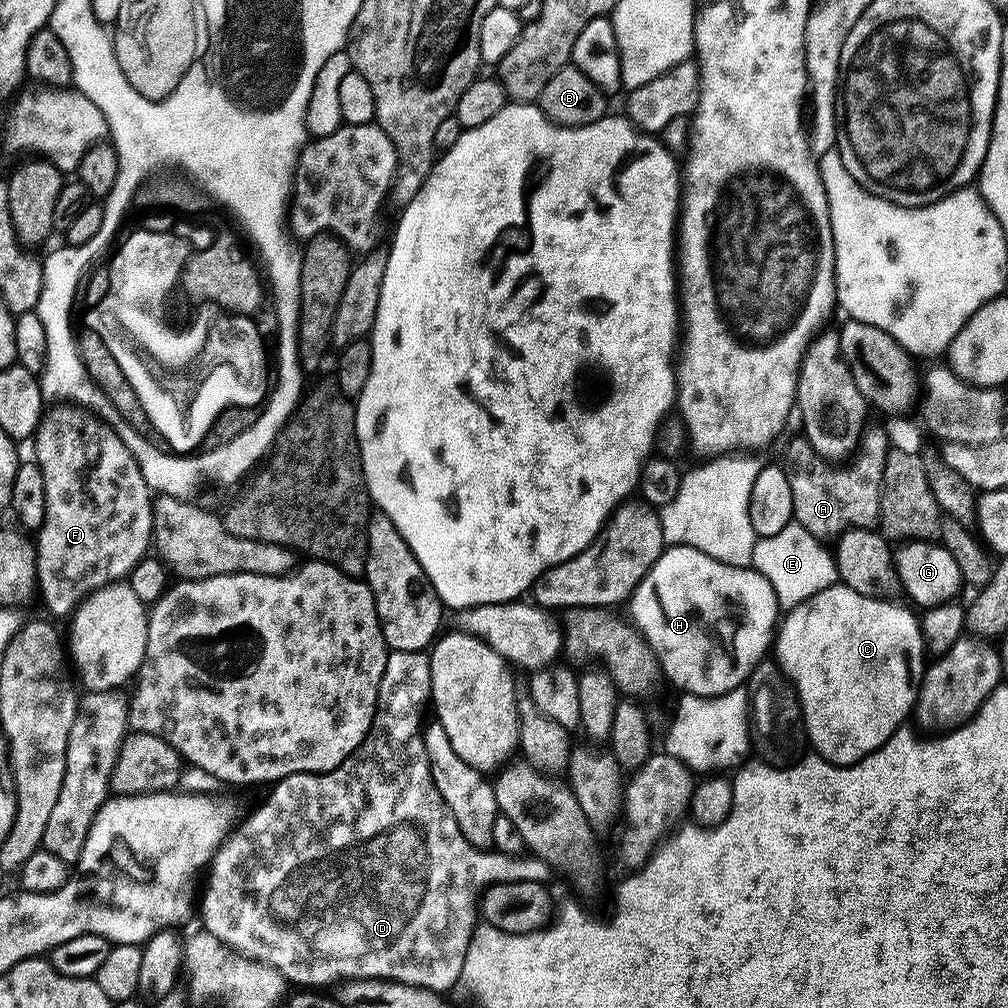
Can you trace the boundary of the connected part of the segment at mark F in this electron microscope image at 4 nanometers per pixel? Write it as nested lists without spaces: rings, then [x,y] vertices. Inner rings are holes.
[[[60,402],[57,408],[49,407],[44,415],[40,418],[40,424],[36,428],[34,443],[36,443],[35,463],[39,464],[42,470],[42,478],[46,478],[46,518],[44,519],[43,528],[39,529],[38,536],[40,541],[35,541],[36,549],[36,583],[38,585],[39,599],[44,599],[44,604],[56,616],[69,617],[85,594],[91,593],[93,590],[111,581],[113,578],[125,577],[137,561],[142,558],[140,547],[144,543],[149,543],[152,531],[152,506],[154,503],[153,493],[150,491],[146,480],[142,476],[142,470],[134,458],[134,454],[126,446],[126,442],[116,433],[115,427],[104,420],[99,420],[95,416],[95,411],[89,410],[84,406],[77,406],[72,402]]]

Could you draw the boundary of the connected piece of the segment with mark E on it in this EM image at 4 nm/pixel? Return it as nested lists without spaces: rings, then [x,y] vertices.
[[[798,523],[787,524],[778,530],[778,534],[761,536],[754,546],[752,567],[763,574],[766,582],[776,595],[776,603],[781,609],[791,610],[802,601],[810,599],[814,594],[826,590],[837,583],[836,562],[831,551],[806,526]]]

